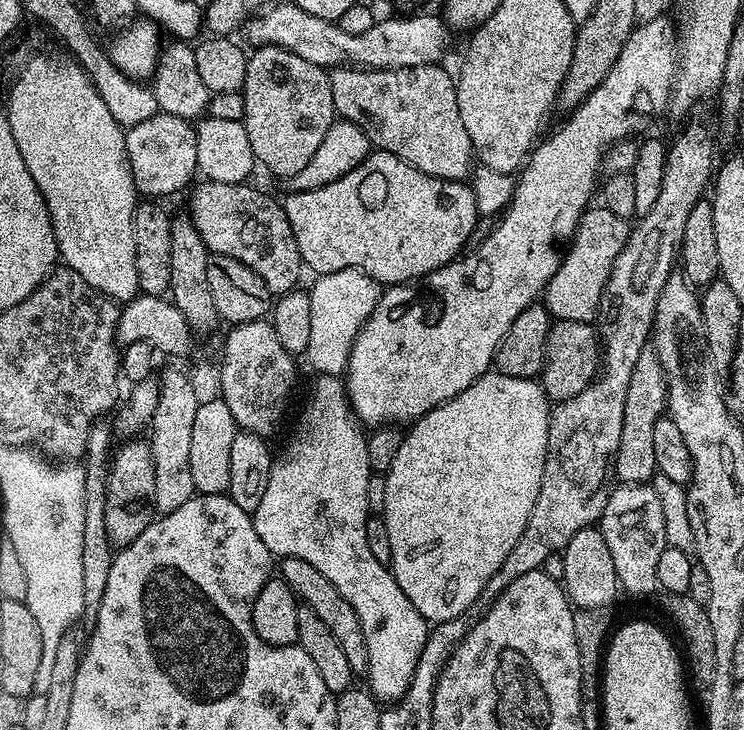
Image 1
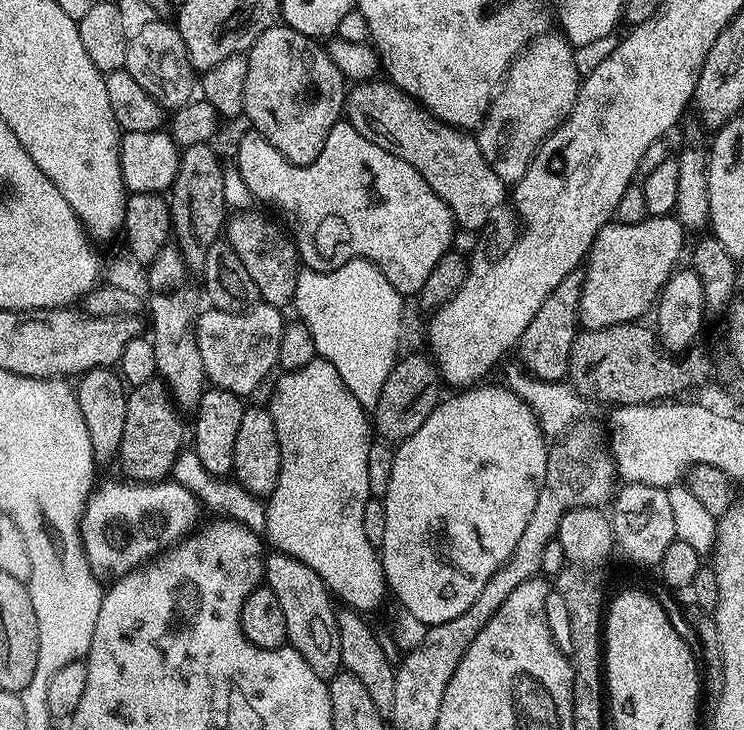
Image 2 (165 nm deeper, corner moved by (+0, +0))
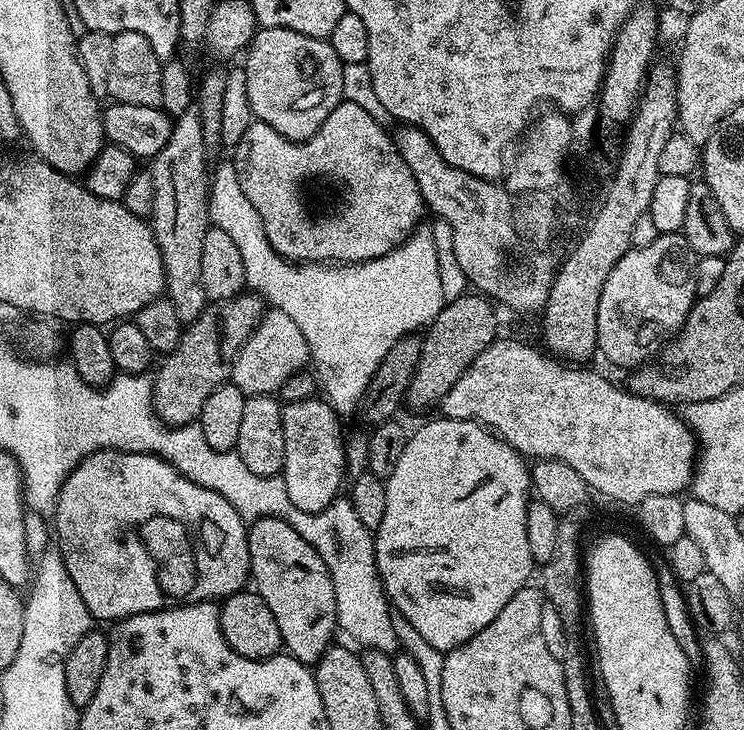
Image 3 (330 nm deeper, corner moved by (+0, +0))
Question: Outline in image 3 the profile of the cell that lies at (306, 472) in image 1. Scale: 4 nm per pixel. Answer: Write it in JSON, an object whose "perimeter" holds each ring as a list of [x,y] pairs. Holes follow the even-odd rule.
{"perimeter":[[[320,398],[283,405],[282,434],[286,438],[286,458],[282,475],[290,502],[294,502],[298,510],[321,512],[341,495],[340,483],[346,480],[346,436],[340,433],[340,423],[338,413]]]}

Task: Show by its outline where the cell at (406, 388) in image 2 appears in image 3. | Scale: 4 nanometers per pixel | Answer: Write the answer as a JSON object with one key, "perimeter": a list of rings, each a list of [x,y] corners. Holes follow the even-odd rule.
{"perimeter":[[[483,294],[460,296],[457,300],[449,299],[436,319],[428,325],[422,336],[422,354],[416,367],[414,378],[408,387],[407,407],[433,408],[439,405],[458,378],[498,339],[496,332],[496,312],[493,301]]]}

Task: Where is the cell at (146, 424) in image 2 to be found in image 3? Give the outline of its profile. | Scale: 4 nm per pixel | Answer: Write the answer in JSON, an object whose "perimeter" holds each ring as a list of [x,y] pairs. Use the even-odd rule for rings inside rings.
{"perimeter":[[[245,290],[234,298],[205,304],[199,318],[191,321],[185,327],[180,336],[179,346],[161,359],[164,361],[160,364],[160,373],[155,373],[152,381],[152,408],[156,412],[156,417],[163,424],[179,426],[199,421],[200,411],[206,402],[206,398],[210,398],[210,394],[214,394],[216,387],[229,379],[231,366],[236,361],[236,353],[248,341],[252,329],[262,319],[265,311],[265,301],[251,290]]]}

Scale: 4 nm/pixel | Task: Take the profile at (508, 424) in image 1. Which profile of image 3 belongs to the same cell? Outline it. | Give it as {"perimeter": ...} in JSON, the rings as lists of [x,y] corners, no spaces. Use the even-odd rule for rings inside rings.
{"perimeter":[[[439,419],[422,425],[417,432],[413,431],[409,435],[406,450],[402,450],[402,458],[398,458],[398,466],[394,466],[394,474],[386,477],[386,514],[374,530],[374,543],[376,569],[384,584],[384,595],[388,597],[389,605],[398,613],[399,619],[404,619],[430,647],[437,648],[440,654],[447,654],[474,638],[478,630],[490,626],[490,622],[498,618],[502,606],[506,606],[506,602],[510,602],[510,598],[514,598],[514,594],[518,594],[518,590],[525,588],[531,581],[528,579],[532,576],[534,561],[530,554],[530,542],[526,542],[526,510],[530,503],[532,478],[525,457],[484,425],[474,420]]]}

